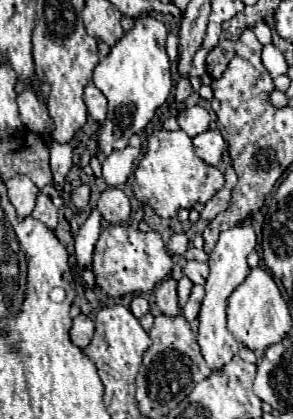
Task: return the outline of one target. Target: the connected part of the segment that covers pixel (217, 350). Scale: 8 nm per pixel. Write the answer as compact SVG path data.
M245 221L239 227L223 231L215 249L209 255L211 273L205 283L207 295L205 295L205 299L201 303L201 311L199 311L199 347L201 347L203 359L207 361L211 371L221 371L233 359L233 355L239 351L237 339L231 335L231 331L225 325L225 307L227 307L227 299L233 293L233 289L237 285L241 285L249 273L247 255L253 249L255 249L255 231L251 227L251 221Z

